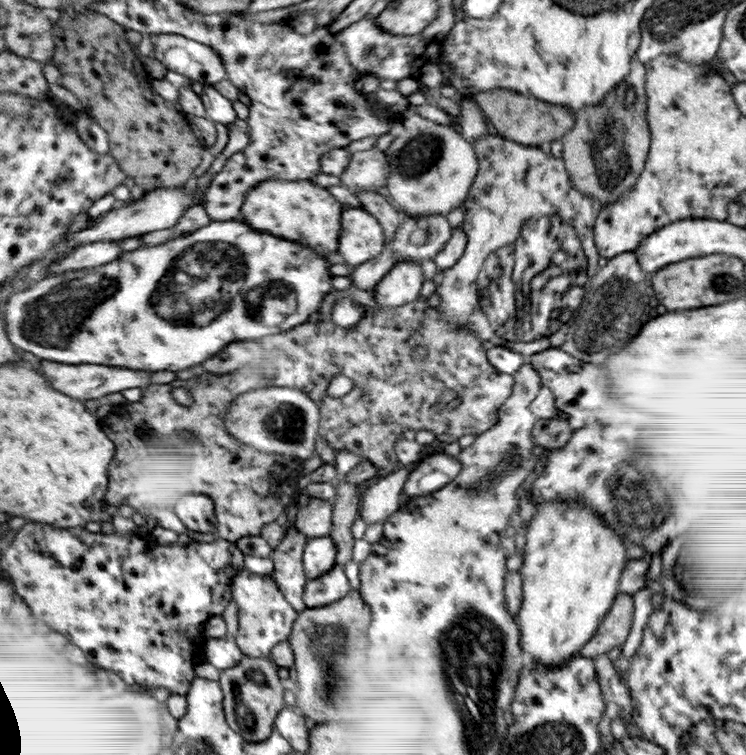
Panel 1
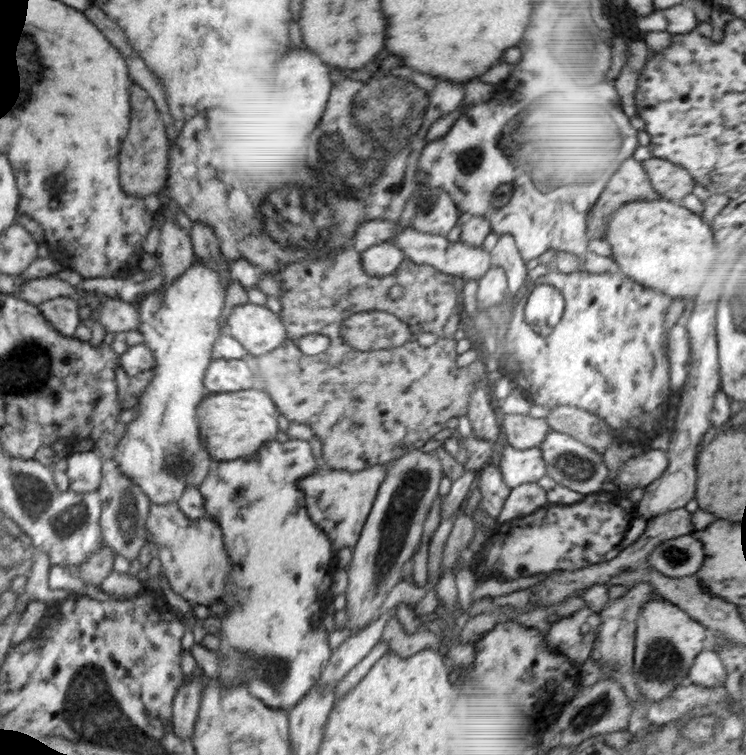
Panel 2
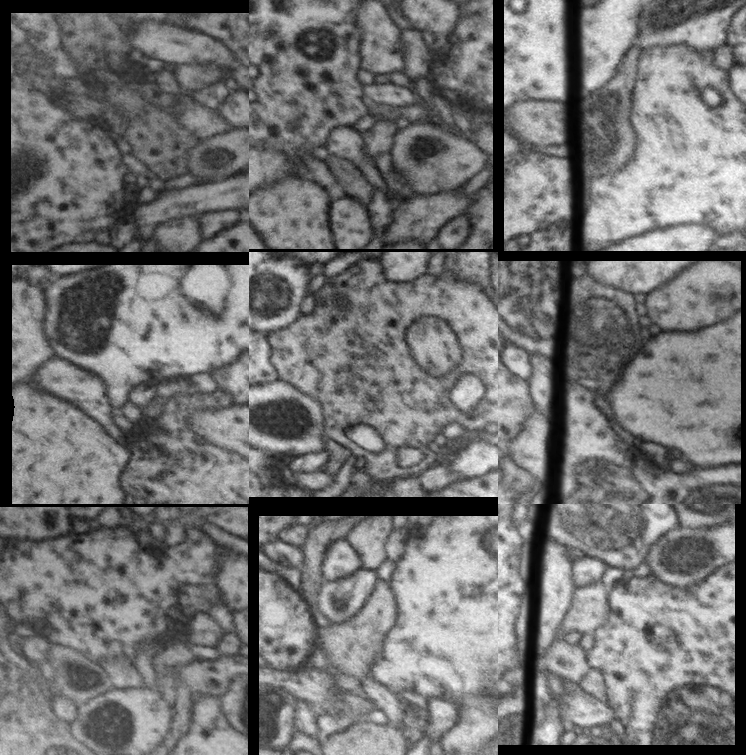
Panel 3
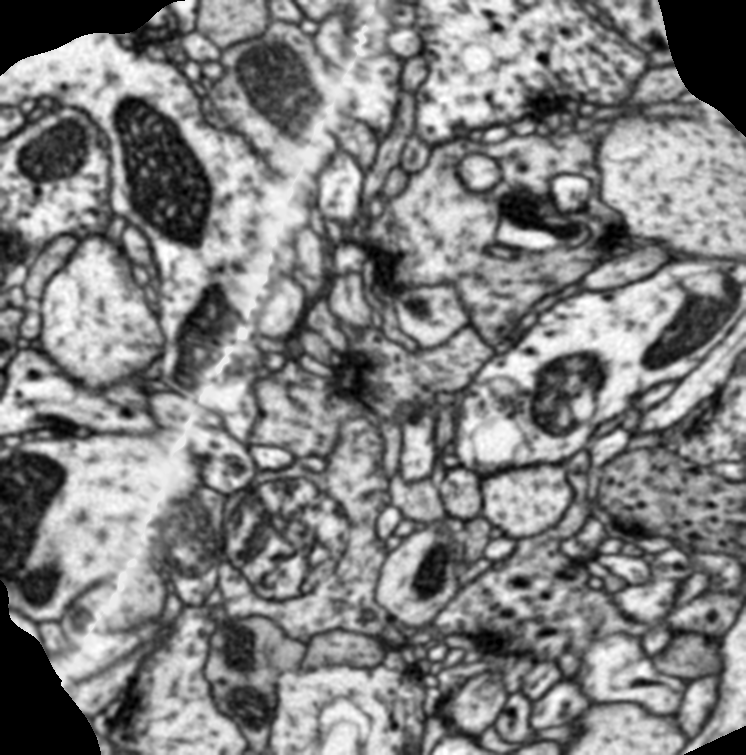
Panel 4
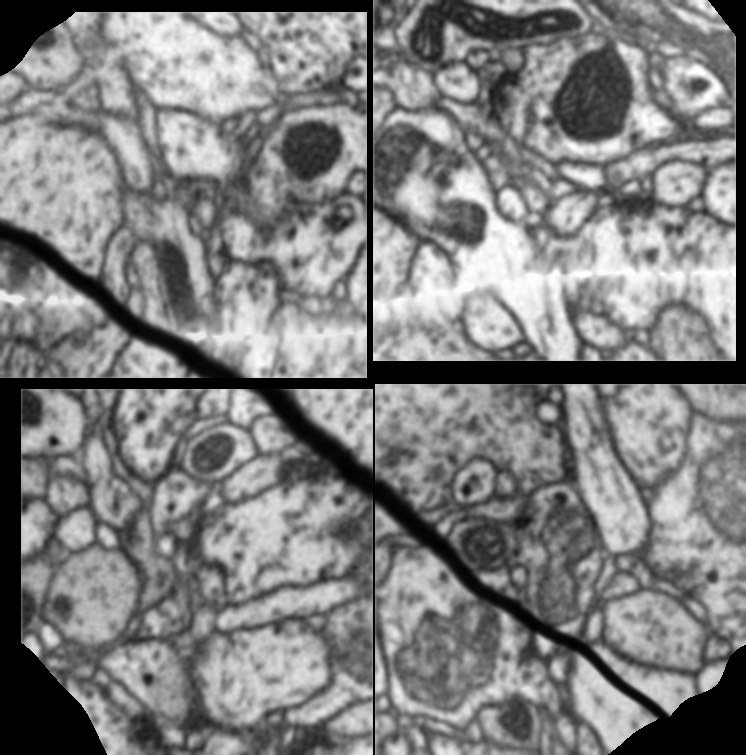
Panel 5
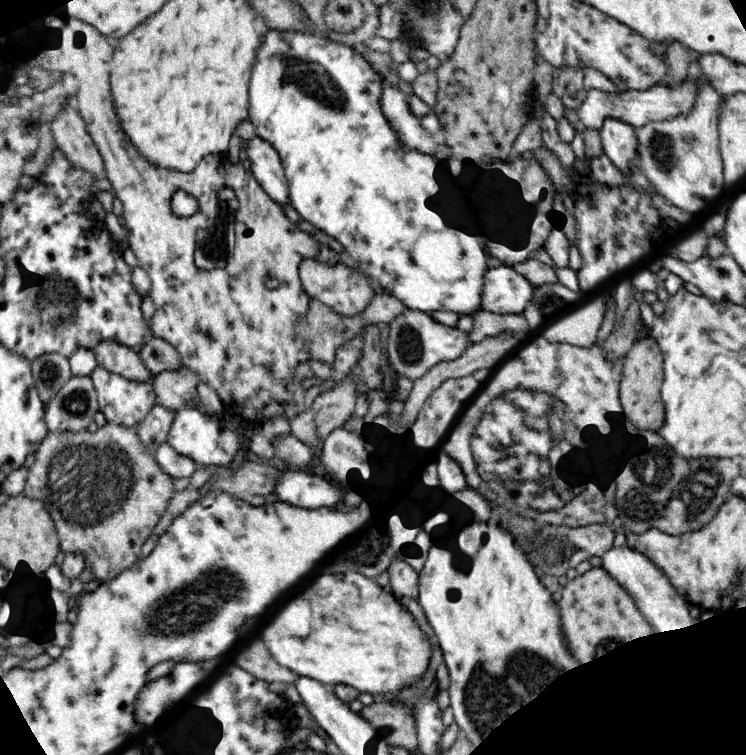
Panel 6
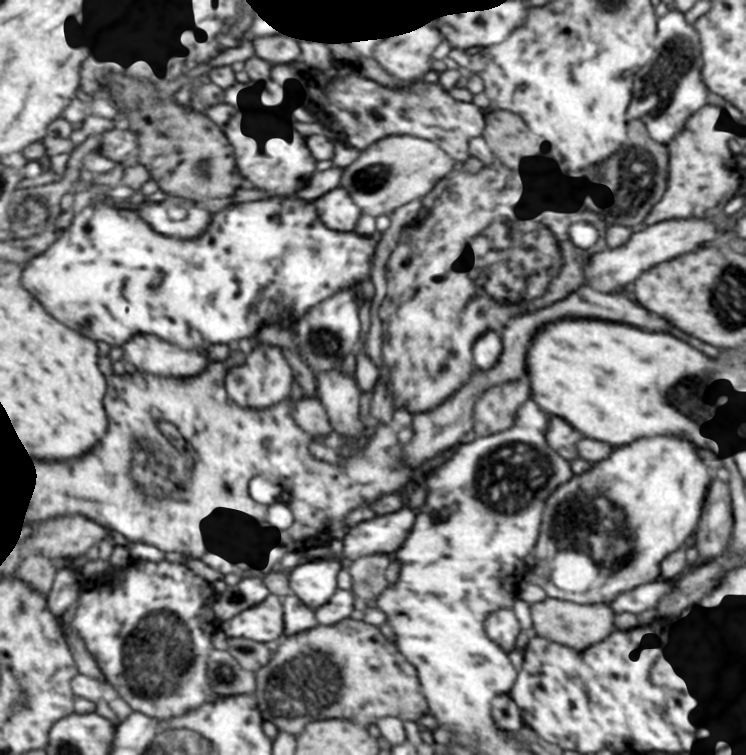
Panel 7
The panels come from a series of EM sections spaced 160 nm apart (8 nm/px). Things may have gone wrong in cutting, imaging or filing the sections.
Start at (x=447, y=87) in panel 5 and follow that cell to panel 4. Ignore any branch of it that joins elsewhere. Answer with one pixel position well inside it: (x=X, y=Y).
(x=632, y=571)

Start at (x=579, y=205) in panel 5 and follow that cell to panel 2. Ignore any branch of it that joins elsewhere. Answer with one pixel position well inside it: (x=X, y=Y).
(x=116, y=314)

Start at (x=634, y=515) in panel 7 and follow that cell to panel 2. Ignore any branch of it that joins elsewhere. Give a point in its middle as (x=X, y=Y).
(x=666, y=245)

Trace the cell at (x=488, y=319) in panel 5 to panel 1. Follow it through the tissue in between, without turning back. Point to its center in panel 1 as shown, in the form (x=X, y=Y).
(x=405, y=283)

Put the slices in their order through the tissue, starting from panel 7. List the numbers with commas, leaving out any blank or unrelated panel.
7, 6, 4, 1, 3, 2, 5

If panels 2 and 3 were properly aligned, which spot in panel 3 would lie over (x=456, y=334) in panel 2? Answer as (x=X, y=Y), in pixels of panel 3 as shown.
(x=454, y=431)

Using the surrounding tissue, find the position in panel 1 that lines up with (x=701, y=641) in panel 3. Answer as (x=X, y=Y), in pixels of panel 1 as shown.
(x=718, y=668)

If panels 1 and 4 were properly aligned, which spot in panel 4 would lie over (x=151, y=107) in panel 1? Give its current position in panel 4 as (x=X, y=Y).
(x=681, y=520)

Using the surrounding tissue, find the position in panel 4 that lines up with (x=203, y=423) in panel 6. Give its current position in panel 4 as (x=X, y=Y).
(x=352, y=183)

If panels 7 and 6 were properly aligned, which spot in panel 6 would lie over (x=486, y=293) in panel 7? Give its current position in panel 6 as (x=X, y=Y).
(x=492, y=445)

